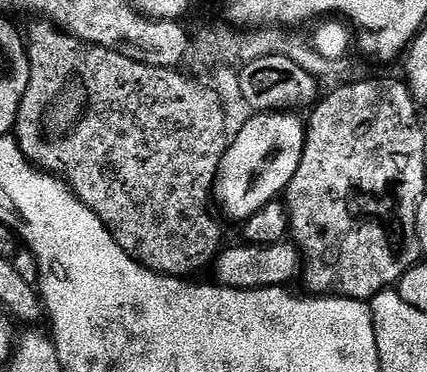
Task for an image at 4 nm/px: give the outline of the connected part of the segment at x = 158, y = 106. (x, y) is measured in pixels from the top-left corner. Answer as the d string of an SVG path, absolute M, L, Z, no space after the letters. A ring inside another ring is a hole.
M38 20L33 23L35 26L31 28L30 34L28 30L28 37L26 38L26 51L28 52L28 60L30 61L30 79L28 80L28 92L24 92L24 100L20 106L20 112L18 113L18 124L16 127L16 137L18 140L18 146L22 150L24 157L30 161L31 164L38 167L40 170L47 171L63 180L65 180L70 189L73 190L74 195L81 200L92 212L96 212L96 216L103 222L106 227L113 234L114 238L120 244L120 248L124 248L124 252L132 260L136 260L141 266L147 266L147 268L154 274L165 274L168 278L181 278L183 280L189 279L190 274L198 274L202 269L209 267L213 263L214 259L218 257L220 251L223 249L224 241L222 242L222 226L218 223L219 215L213 214L210 211L212 207L212 199L214 197L214 182L218 178L218 169L222 163L222 158L226 154L226 148L228 145L228 133L226 134L226 110L222 107L222 98L209 86L206 82L201 82L198 78L189 78L186 74L181 74L183 71L178 68L171 68L168 66L149 66L143 62L137 62L135 58L129 58L127 54L121 54L115 50L109 50L108 48L100 48L96 44L91 42L85 42L80 40L72 34L67 34L58 29L53 22L47 22L45 20Z

